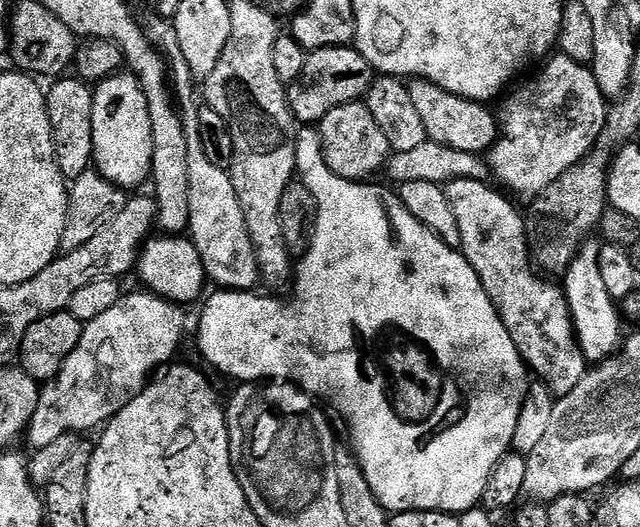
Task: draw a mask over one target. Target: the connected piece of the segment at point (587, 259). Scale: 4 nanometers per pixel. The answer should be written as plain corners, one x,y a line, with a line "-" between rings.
589,240
585,242
579,256
572,261
570,268
565,273
562,282
568,306
571,308
576,336
583,349
584,357
594,364
611,358
619,350
624,338
623,321
619,307
607,291
600,270
600,248
599,241

